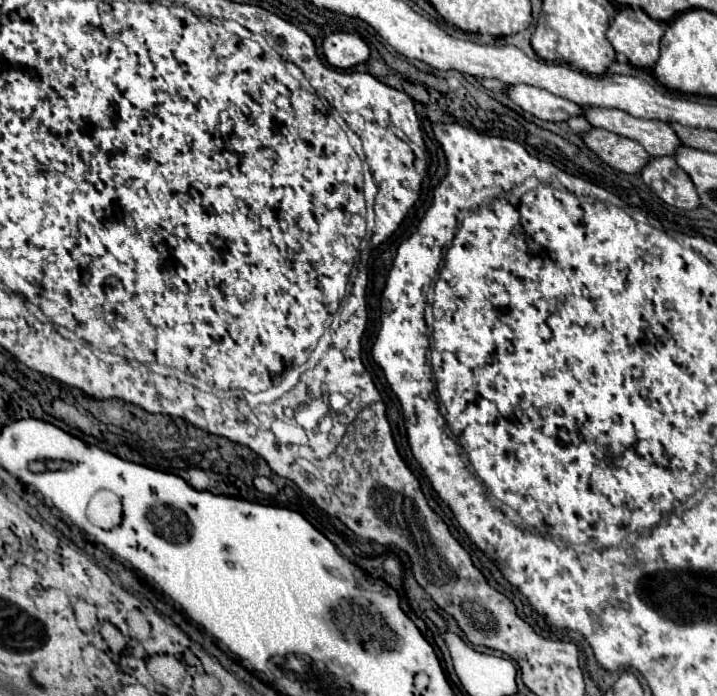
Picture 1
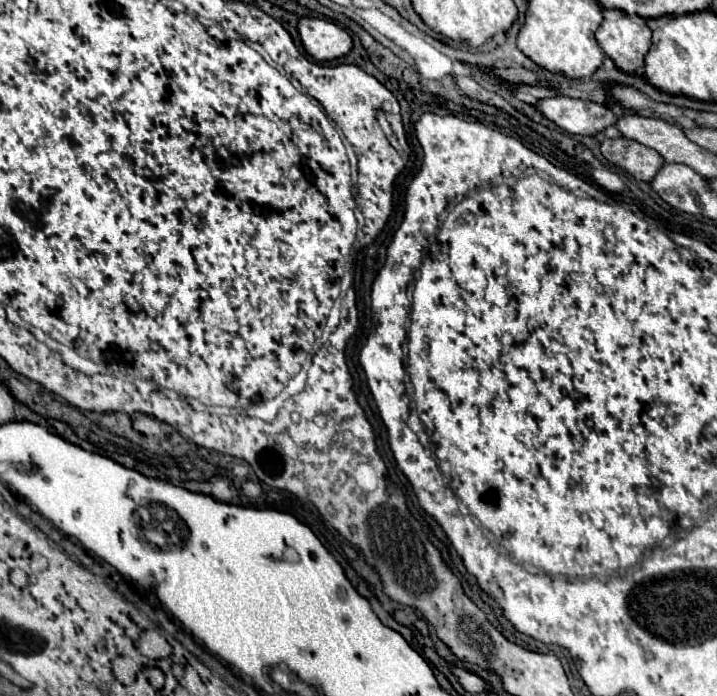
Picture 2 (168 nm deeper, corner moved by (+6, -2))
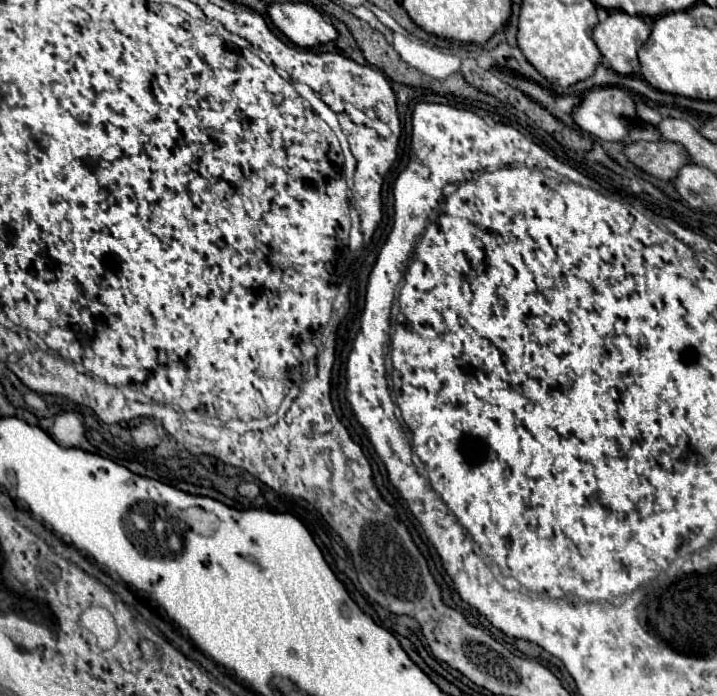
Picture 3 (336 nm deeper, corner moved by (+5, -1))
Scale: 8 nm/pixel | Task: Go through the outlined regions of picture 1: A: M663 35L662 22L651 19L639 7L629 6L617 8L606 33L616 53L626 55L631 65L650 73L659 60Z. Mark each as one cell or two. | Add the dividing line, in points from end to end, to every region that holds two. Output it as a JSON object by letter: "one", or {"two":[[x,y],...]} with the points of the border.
{"A":"one"}

